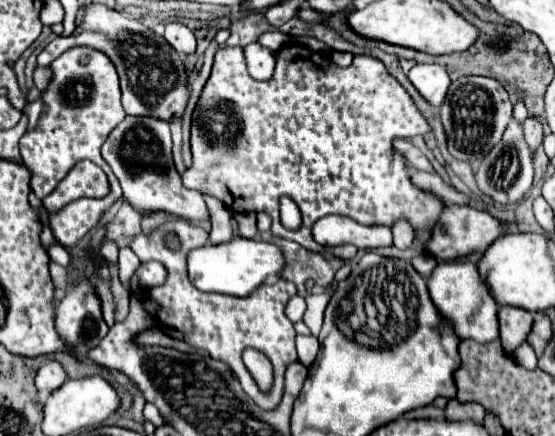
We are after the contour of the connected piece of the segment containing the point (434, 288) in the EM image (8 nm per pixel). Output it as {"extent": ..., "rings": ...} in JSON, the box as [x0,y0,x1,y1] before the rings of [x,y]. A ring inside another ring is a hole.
{"extent":[428,262,498,344],"rings":[[[440,262],[428,278],[430,298],[434,300],[440,314],[454,324],[454,330],[460,340],[472,338],[480,344],[492,342],[498,338],[498,304],[490,294],[486,280],[478,272],[474,262]]]}

